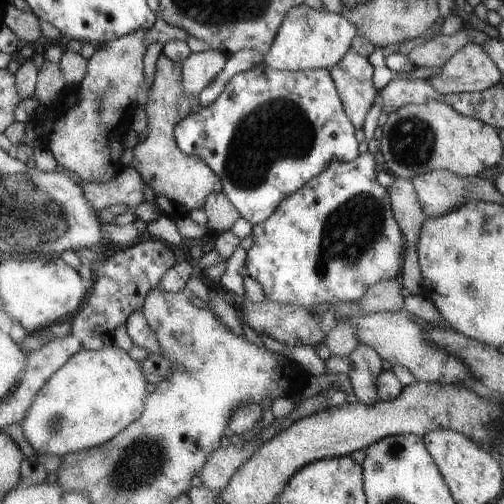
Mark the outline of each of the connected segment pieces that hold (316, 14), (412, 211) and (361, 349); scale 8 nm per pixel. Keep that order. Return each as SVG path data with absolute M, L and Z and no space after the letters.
M297 4L287 10L262 61L273 70L289 72L330 69L349 50L356 32L357 28L341 15L324 10L313 10L305 4Z
M392 175L391 185L386 188L395 222L399 225L405 246L416 246L422 222L425 220L417 200L412 180Z
M358 344L349 354L349 382L352 388L351 399L371 406L378 398L375 390L375 377L381 372L381 359L375 350L365 344Z

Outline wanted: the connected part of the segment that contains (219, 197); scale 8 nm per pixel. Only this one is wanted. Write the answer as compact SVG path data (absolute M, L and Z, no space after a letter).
M222 190L207 194L202 209L206 214L205 225L211 230L229 231L235 220L240 217Z

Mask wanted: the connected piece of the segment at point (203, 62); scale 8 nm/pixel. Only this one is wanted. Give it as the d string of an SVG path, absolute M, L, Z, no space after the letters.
M207 49L201 52L190 52L181 64L181 90L185 96L199 94L225 66L225 58L217 50Z

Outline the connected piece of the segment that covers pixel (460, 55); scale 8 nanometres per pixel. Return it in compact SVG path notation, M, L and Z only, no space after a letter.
M467 43L456 50L445 64L425 79L435 92L446 94L482 91L501 80L499 69L480 45Z

